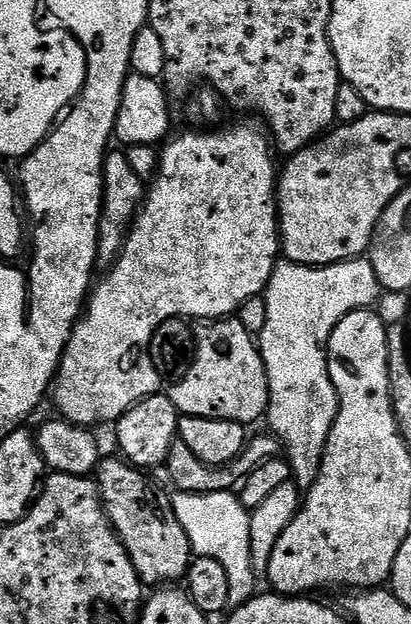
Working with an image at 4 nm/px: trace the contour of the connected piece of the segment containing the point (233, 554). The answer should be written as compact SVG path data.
M174 489L170 493L170 502L176 511L176 519L180 523L180 527L184 527L184 531L188 535L191 550L199 557L216 559L216 563L220 563L220 567L224 567L225 573L228 574L228 606L237 607L256 596L259 592L258 581L260 581L260 577L252 567L251 510L244 507L241 496L234 491L216 491L208 495L192 495L188 491Z

